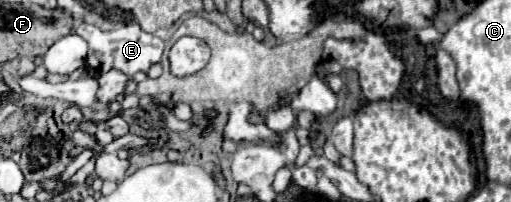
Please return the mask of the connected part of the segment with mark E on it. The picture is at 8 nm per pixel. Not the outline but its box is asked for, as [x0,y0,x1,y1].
[75,22,165,76]

